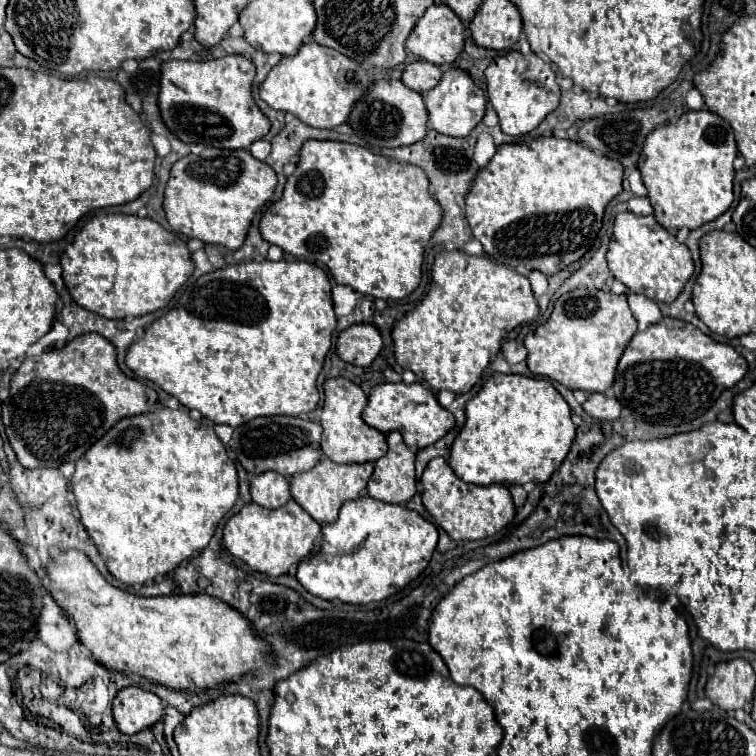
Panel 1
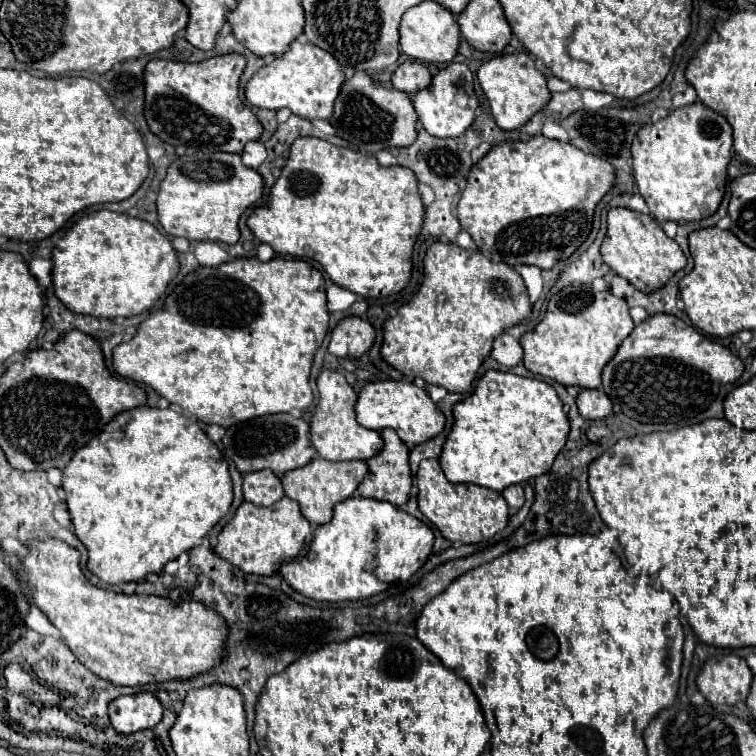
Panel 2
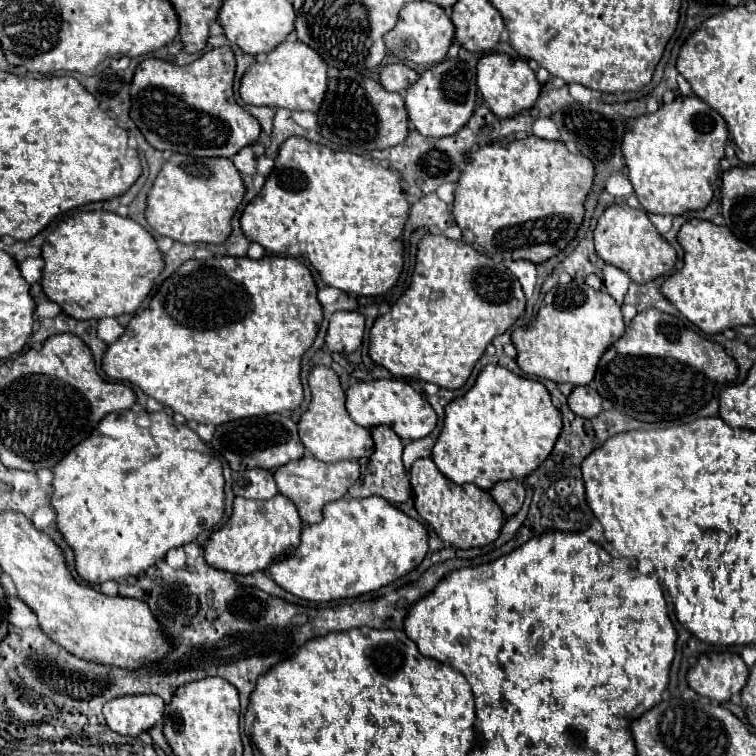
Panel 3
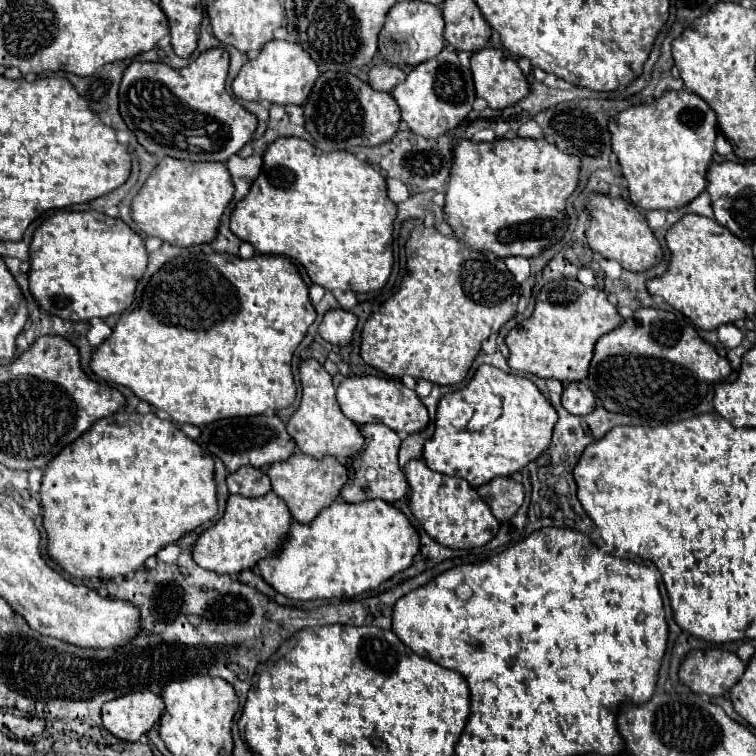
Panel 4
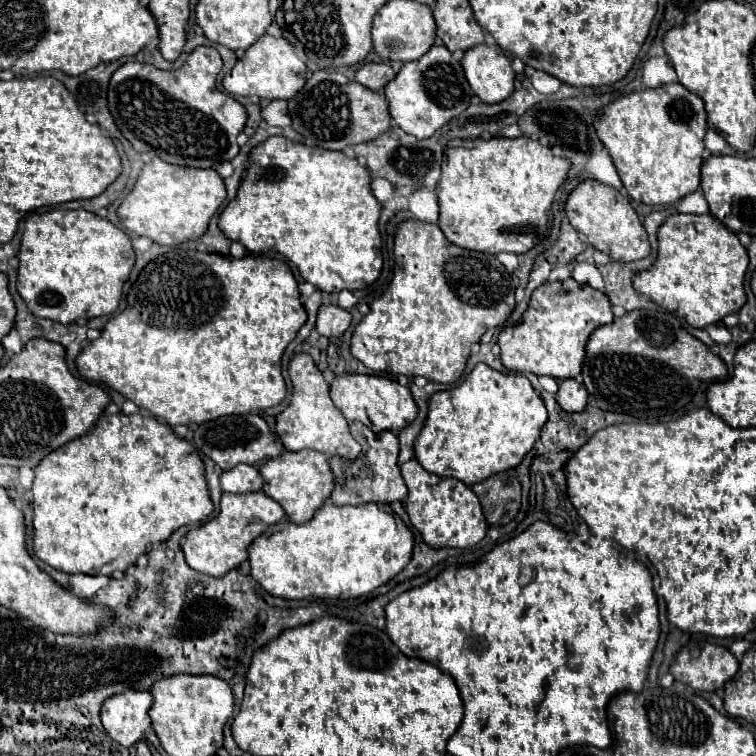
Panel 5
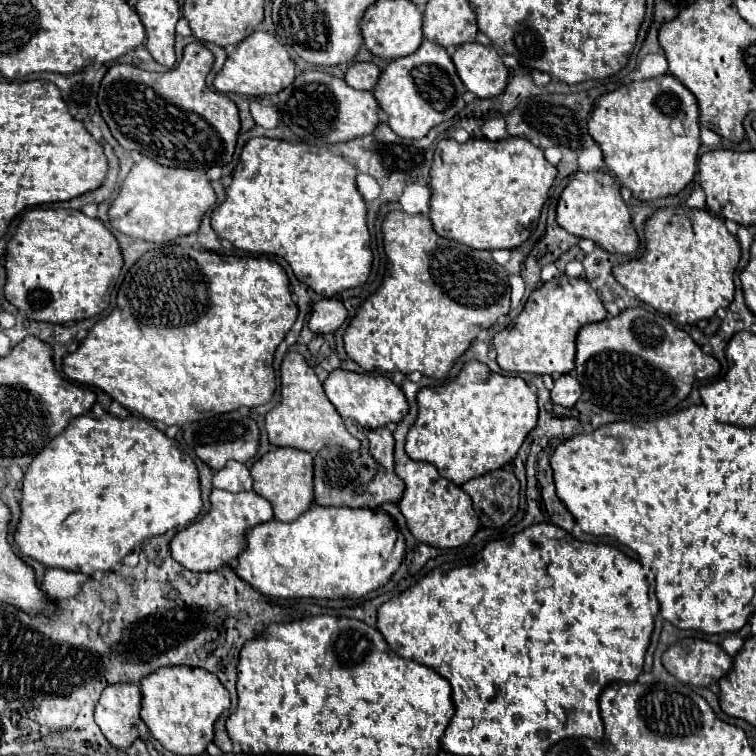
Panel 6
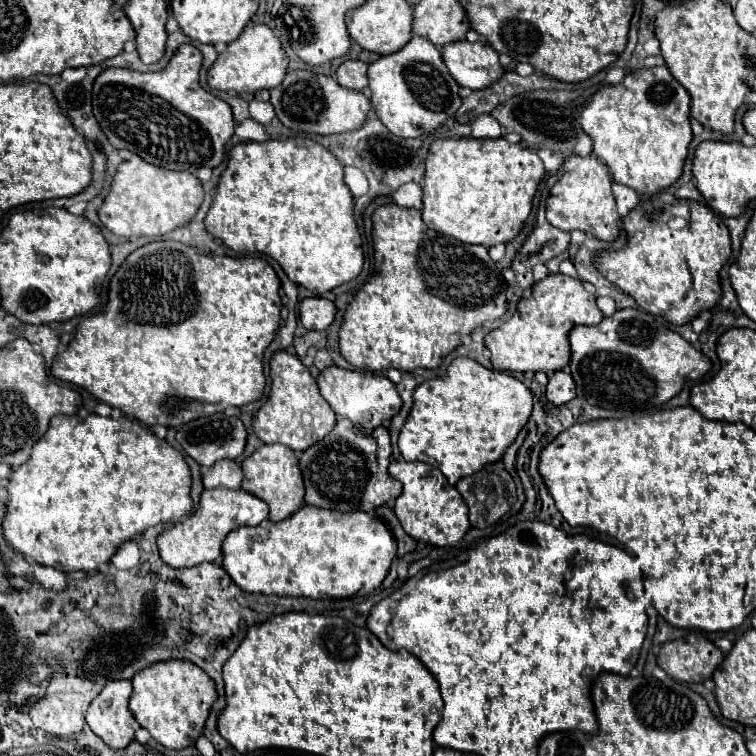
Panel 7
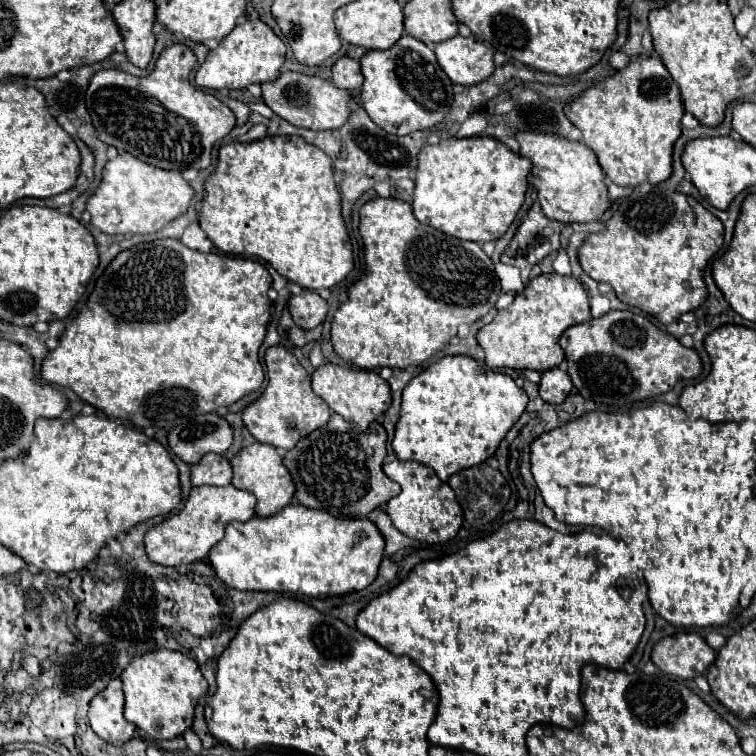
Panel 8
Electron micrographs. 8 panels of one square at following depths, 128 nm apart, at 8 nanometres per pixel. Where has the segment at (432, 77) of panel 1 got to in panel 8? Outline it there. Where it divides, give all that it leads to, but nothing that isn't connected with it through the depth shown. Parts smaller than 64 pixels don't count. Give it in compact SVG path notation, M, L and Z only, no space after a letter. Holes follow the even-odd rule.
M348 56L336 60L336 64L332 66L332 82L338 88L346 88L346 90L358 90L364 82L364 76L360 72L360 64Z

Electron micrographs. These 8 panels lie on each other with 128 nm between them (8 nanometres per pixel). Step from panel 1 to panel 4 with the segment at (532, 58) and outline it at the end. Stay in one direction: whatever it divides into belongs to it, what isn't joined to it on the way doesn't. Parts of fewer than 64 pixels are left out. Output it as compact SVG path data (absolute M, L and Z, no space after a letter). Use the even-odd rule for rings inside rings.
M482 48L480 52L474 52L470 58L470 70L476 86L476 96L484 98L490 108L502 110L508 108L510 104L516 104L522 100L522 96L528 96L528 80L524 72L520 70L518 62L512 60L510 56L504 58L504 54L496 48Z

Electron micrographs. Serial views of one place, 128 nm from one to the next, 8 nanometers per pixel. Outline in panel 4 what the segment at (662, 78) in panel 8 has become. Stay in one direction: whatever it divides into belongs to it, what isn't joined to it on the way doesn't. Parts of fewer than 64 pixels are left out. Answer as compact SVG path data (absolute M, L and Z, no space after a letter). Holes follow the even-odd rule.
M680 90L666 92L662 98L656 98L650 106L632 106L620 112L608 124L612 132L612 150L618 156L622 166L622 174L628 180L630 200L644 210L674 210L690 204L696 196L700 196L706 186L708 166L712 164L712 156L716 152L716 136L718 136L718 120L714 110L696 94Z

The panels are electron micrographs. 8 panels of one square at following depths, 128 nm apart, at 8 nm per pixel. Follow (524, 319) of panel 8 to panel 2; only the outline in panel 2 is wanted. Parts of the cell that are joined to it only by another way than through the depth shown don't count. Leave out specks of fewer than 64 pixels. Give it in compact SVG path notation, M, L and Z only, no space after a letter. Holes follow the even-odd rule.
M568 286L548 302L544 320L520 338L524 366L532 374L556 380L562 386L600 388L602 368L612 360L618 346L632 332L634 322L624 298L612 292L596 292L592 286Z

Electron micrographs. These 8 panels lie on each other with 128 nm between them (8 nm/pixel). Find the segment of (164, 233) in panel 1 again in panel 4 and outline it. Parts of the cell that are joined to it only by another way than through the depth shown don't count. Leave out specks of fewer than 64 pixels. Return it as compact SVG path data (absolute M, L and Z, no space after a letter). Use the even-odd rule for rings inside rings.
M86 210L86 212L56 212L34 232L30 244L30 292L40 304L54 316L64 320L80 322L92 318L108 318L128 310L136 296L136 286L142 280L142 274L148 268L148 250L144 238L134 232L120 218L110 218L104 212Z

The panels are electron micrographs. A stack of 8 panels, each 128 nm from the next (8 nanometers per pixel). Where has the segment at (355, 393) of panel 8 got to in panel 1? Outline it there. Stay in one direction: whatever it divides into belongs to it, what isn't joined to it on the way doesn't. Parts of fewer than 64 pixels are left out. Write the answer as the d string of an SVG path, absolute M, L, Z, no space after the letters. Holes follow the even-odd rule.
M386 382L386 384L374 386L374 390L368 398L368 406L362 412L362 418L368 426L372 426L384 434L388 434L392 430L400 432L404 436L404 442L412 450L422 450L426 446L432 446L436 440L440 440L444 434L448 434L448 430L456 424L454 414L448 412L446 408L442 408L440 402L436 400L434 392L428 390L420 382L414 382L414 384Z

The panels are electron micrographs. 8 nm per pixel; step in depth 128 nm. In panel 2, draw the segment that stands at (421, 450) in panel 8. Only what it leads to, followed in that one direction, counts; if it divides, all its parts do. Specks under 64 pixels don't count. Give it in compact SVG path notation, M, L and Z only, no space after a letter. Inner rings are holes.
M488 370L474 394L454 406L454 428L446 438L440 466L450 482L470 482L478 486L486 486L502 492L510 484L526 482L536 476L542 476L552 466L560 448L564 448L564 440L568 438L568 416L562 410L562 402L556 390L536 378L516 376L512 372L496 372Z

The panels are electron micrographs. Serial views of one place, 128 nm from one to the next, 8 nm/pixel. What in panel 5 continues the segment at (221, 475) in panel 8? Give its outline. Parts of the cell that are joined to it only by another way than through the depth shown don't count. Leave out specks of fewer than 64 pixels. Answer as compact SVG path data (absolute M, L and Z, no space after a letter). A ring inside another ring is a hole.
M238 464L220 476L224 492L256 492L262 490L262 476L250 464Z

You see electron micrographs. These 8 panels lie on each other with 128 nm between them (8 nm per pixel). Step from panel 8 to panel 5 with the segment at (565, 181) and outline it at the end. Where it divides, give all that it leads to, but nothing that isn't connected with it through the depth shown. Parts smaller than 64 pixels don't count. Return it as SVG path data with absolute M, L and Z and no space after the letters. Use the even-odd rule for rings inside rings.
M590 178L584 180L580 186L576 186L576 190L570 194L566 202L566 214L570 218L570 224L586 236L590 246L608 254L612 260L634 262L650 256L652 252L644 224L638 218L636 210L630 206L630 200L624 198L618 190L598 180Z

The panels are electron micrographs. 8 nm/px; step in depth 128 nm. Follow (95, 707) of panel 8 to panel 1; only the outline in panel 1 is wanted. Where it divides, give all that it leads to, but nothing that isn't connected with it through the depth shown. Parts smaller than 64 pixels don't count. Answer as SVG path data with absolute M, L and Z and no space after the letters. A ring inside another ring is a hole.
M128 686L120 690L114 698L112 710L114 710L116 726L124 734L136 734L144 728L150 728L164 714L162 700L156 694L136 686Z

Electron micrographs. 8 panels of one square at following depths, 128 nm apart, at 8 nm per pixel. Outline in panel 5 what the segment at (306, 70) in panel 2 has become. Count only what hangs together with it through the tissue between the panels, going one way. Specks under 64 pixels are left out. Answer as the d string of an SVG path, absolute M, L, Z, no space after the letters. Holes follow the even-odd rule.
M264 34L252 44L246 54L236 62L230 74L224 76L224 90L232 96L252 96L264 100L290 100L306 84L306 64L294 54L294 48L284 38Z

